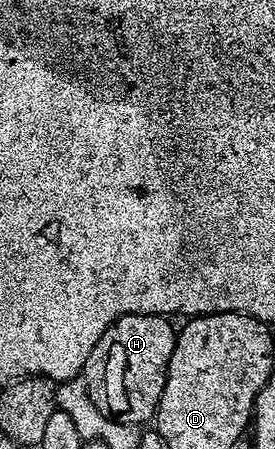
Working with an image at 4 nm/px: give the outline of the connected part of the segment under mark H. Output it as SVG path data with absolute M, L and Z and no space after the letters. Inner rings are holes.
M124 314L104 329L104 334L98 340L98 344L94 344L82 371L86 388L90 392L90 400L94 400L94 408L98 408L102 416L115 422L129 424L151 423L155 419L166 384L170 356L174 352L176 343L177 331L174 326L172 330L168 322L171 321L159 314Z

